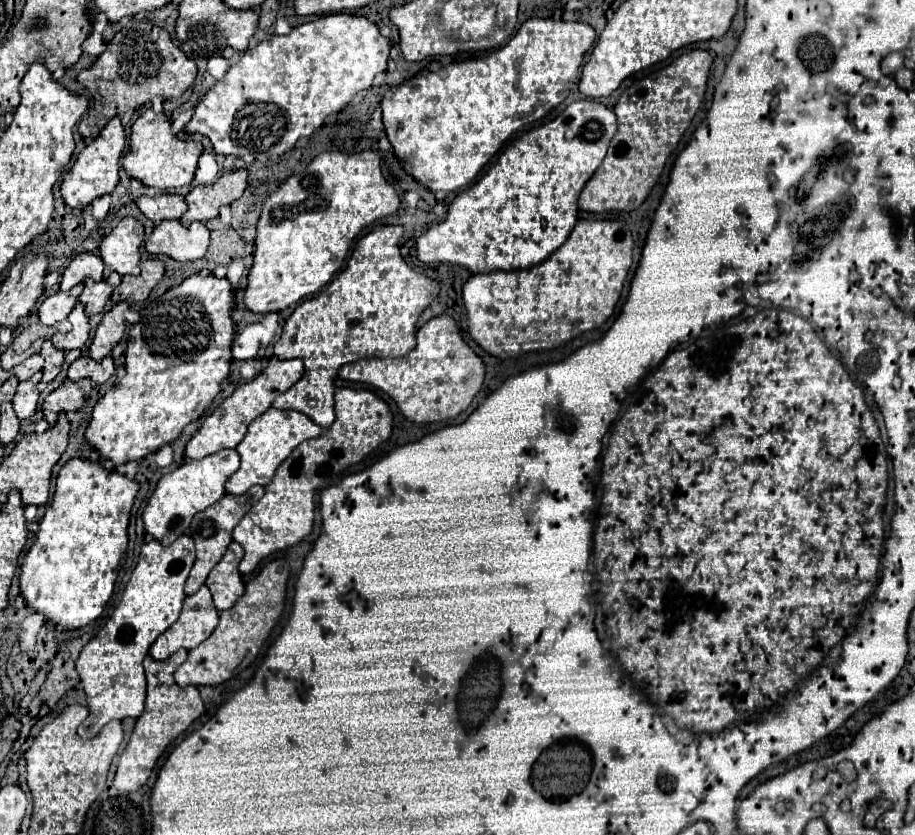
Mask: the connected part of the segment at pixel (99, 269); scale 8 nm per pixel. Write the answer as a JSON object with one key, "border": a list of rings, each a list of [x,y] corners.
{"border":[[[84,252],[78,254],[70,266],[66,268],[62,282],[60,282],[60,290],[70,290],[72,286],[76,286],[78,282],[84,282],[86,278],[92,278],[96,282],[102,280],[102,272],[104,272],[104,262],[100,256],[92,254],[92,252]]]}

